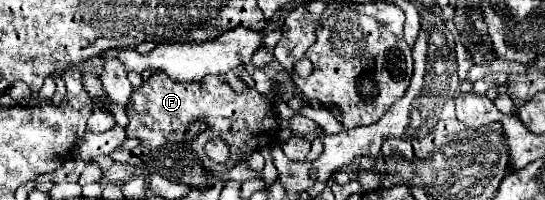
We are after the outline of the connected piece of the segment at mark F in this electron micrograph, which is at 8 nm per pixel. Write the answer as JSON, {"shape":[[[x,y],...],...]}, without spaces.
{"shape":[[[156,72],[150,80],[142,84],[142,88],[134,90],[128,106],[130,124],[126,126],[126,134],[140,138],[142,146],[158,148],[168,142],[182,142],[186,128],[194,122],[206,122],[208,128],[198,134],[198,146],[202,148],[204,142],[222,138],[230,146],[230,158],[224,164],[214,162],[206,152],[196,152],[198,160],[206,170],[226,172],[236,162],[250,156],[250,152],[258,150],[260,146],[270,146],[278,140],[278,116],[270,104],[268,96],[262,96],[254,88],[246,88],[242,94],[234,94],[234,90],[224,82],[222,76],[208,76],[200,82],[172,82],[166,74]]]}

